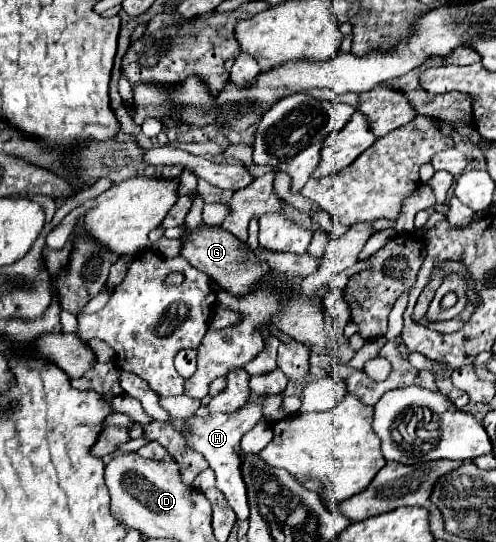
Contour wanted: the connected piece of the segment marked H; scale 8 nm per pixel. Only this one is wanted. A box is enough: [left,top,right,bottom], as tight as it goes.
[188,404,262,520]

